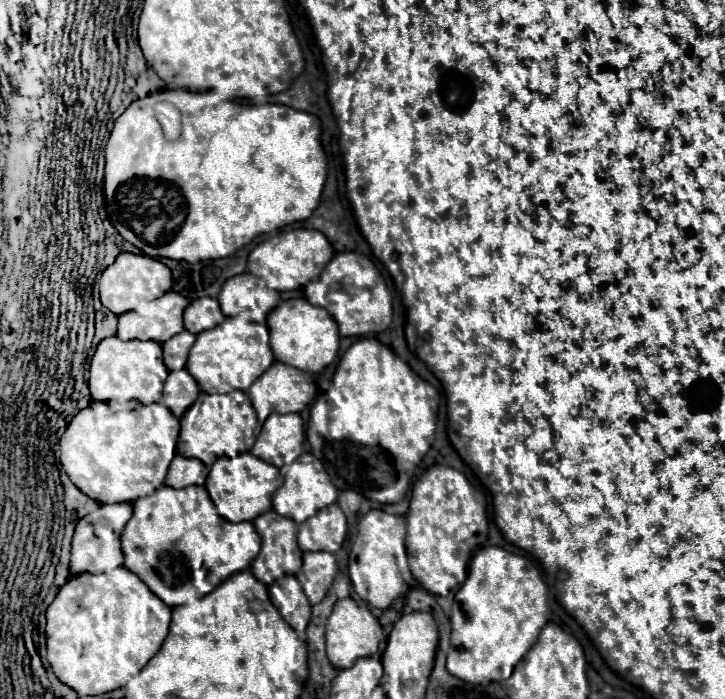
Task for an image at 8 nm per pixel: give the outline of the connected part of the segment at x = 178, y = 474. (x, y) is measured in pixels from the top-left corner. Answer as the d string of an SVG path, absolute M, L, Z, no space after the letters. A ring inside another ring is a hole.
M177 454L169 466L165 484L171 488L205 484L207 474L209 474L209 468L205 464L201 464L201 460L193 460L193 458L185 458L185 456Z

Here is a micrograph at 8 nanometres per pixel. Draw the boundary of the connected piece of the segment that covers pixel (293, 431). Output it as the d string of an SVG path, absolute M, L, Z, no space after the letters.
M273 414L265 420L251 454L281 468L301 456L303 440L305 428L299 414Z

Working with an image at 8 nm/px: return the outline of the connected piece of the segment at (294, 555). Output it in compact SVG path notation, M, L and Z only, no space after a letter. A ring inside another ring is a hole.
M269 510L265 514L261 514L259 518L253 520L255 530L259 532L261 537L261 549L255 562L251 564L251 572L257 580L261 580L263 584L273 584L277 578L285 576L285 574L297 574L302 566L302 552L297 546L297 524L289 518L279 516L275 510Z

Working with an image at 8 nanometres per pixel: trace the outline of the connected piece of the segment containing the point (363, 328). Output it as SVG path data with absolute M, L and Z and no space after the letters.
M339 252L325 266L325 272L305 286L305 298L325 308L337 320L341 336L365 336L387 330L391 324L391 294L375 264L357 252Z

